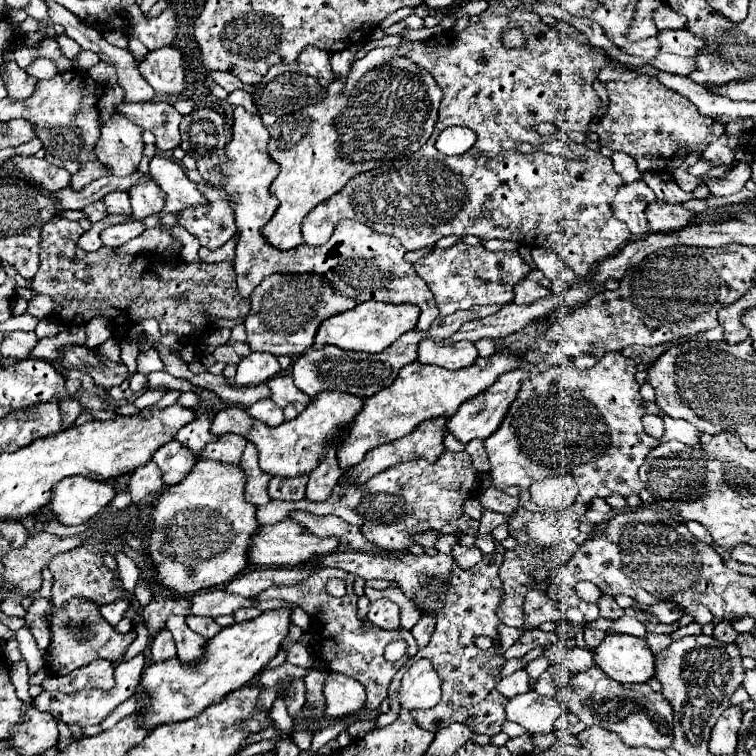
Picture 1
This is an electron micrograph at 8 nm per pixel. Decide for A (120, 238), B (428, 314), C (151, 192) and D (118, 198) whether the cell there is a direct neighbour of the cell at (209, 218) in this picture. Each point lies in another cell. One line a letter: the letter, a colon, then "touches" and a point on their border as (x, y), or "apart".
A: apart
B: touches (230, 206)
C: apart
D: apart

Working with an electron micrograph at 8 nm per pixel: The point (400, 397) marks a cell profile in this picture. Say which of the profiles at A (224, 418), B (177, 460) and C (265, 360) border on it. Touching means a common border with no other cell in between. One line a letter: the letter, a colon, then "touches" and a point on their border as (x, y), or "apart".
A: touches (350, 423)
B: apart
C: apart

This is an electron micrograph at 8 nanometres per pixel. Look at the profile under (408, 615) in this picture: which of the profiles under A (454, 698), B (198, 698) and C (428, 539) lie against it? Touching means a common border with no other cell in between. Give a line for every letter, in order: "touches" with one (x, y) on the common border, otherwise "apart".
A: touches (410, 599)
B: apart
C: apart

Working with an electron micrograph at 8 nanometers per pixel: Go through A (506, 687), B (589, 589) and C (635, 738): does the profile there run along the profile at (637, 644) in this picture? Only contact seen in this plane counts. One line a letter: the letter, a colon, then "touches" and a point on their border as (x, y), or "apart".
A: apart
B: apart
C: touches (618, 681)

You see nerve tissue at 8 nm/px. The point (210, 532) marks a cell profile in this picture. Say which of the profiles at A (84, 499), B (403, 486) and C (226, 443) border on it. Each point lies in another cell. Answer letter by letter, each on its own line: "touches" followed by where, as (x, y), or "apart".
A: apart
B: touches (255, 517)
C: touches (220, 462)

